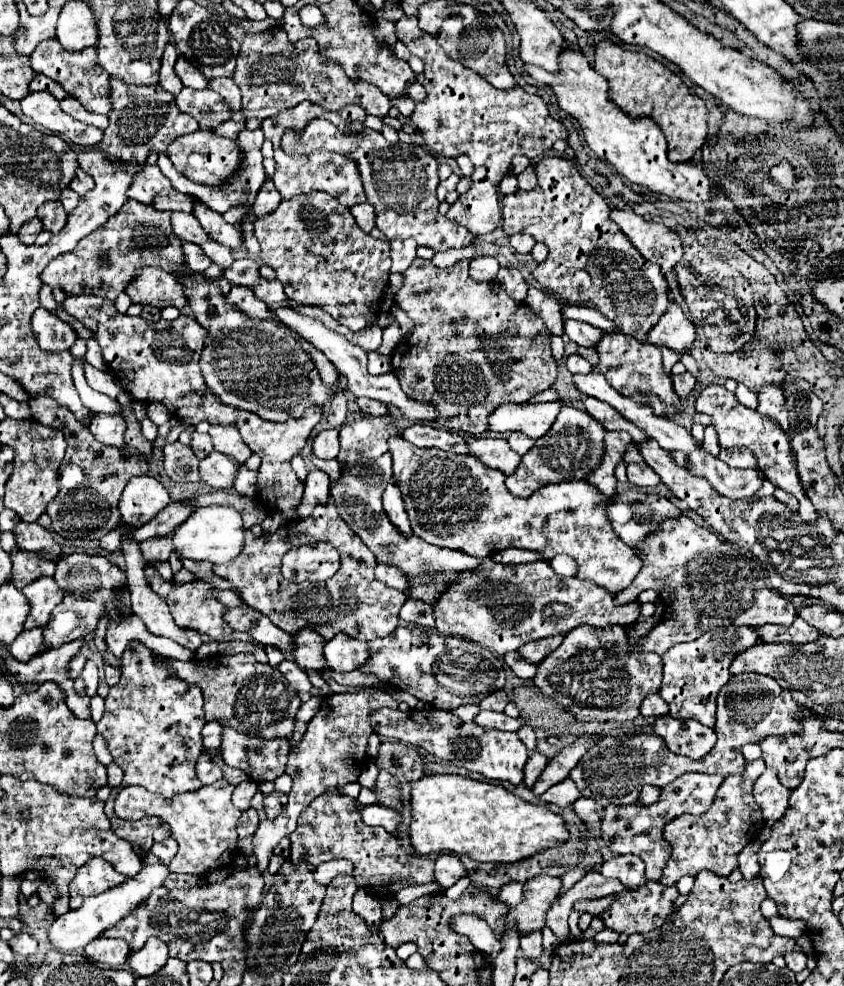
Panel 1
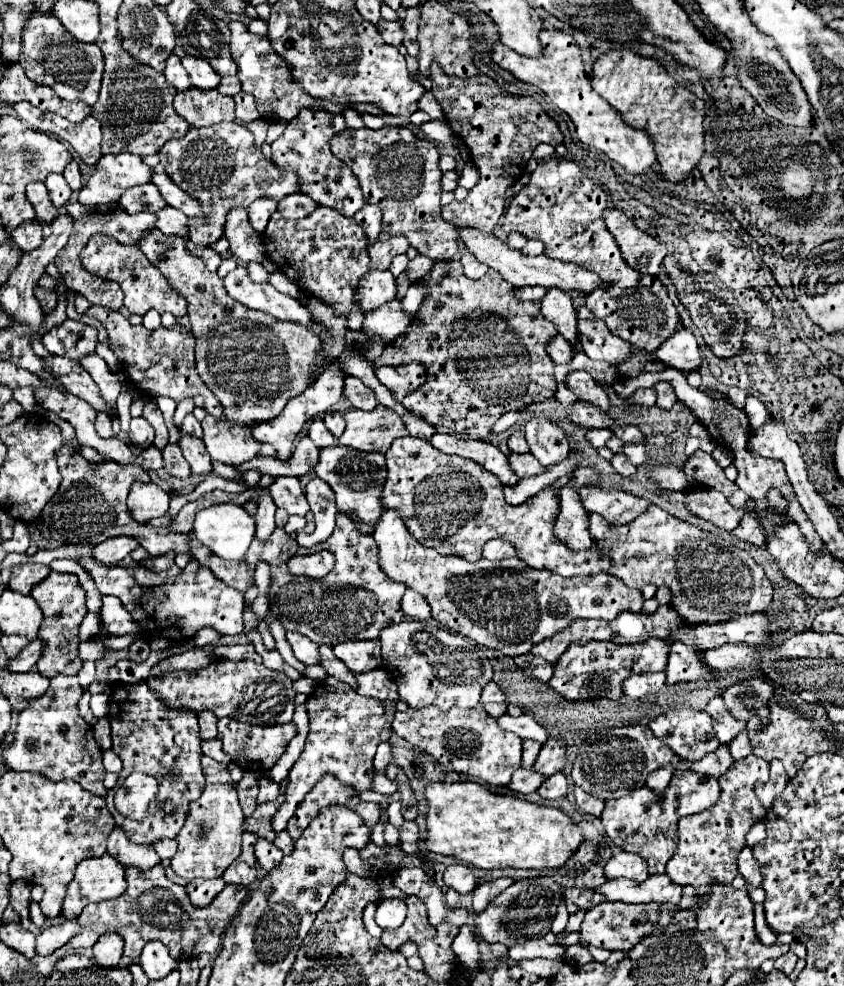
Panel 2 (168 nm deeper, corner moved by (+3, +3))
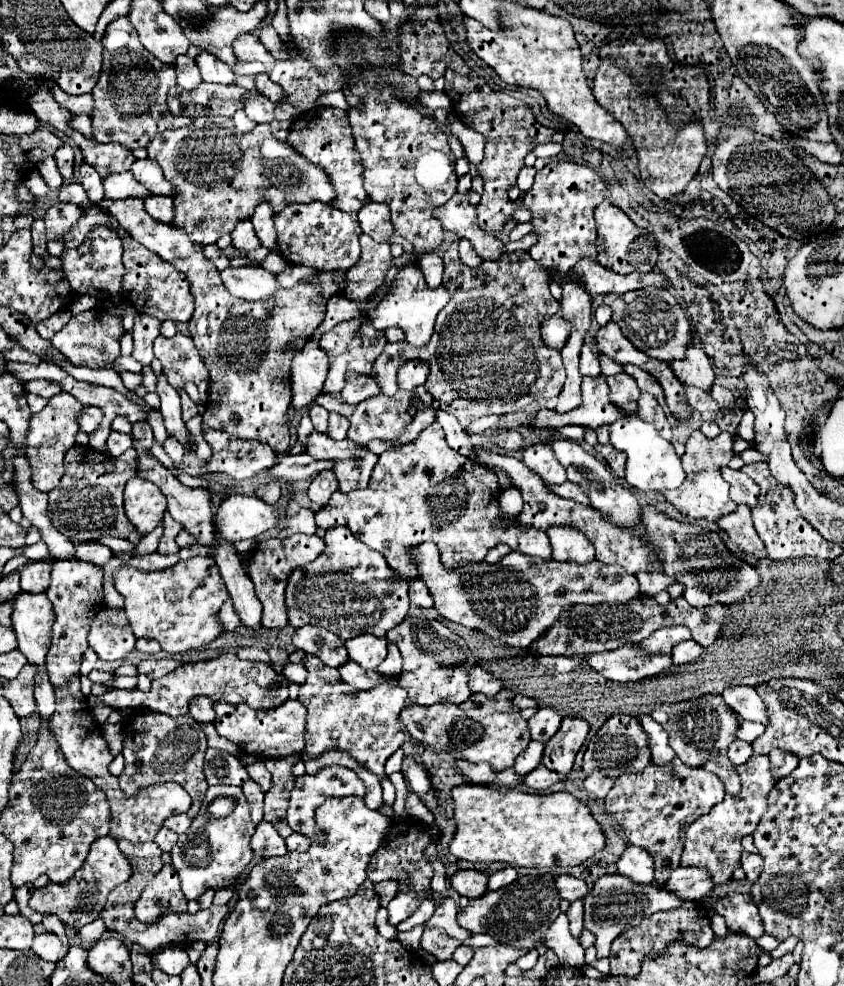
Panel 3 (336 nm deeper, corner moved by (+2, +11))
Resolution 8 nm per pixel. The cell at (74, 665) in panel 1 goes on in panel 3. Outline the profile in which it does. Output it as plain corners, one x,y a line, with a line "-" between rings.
104,607
92,621
88,643
100,659
116,661
124,659
134,649
136,637
132,635
128,617
122,611

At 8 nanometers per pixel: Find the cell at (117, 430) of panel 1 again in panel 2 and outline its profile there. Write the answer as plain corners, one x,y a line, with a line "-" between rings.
99,411
97,413
97,421
95,421
95,429
101,437
113,437
113,431
111,431
111,419
105,411

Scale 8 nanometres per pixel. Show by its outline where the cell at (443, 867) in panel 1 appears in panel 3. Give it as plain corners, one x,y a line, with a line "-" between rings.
460,869
450,875
450,887
468,899
484,895
486,885
488,885
488,875
484,875
480,871
472,871
472,869
462,871

